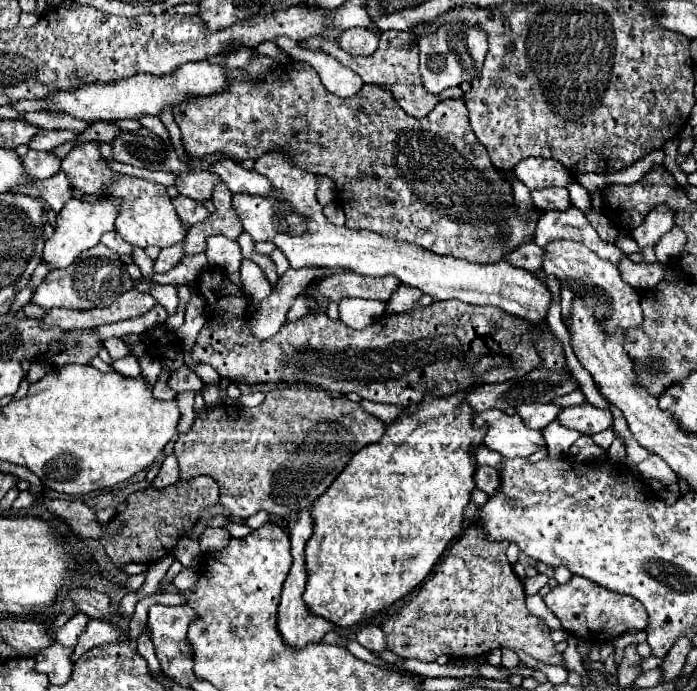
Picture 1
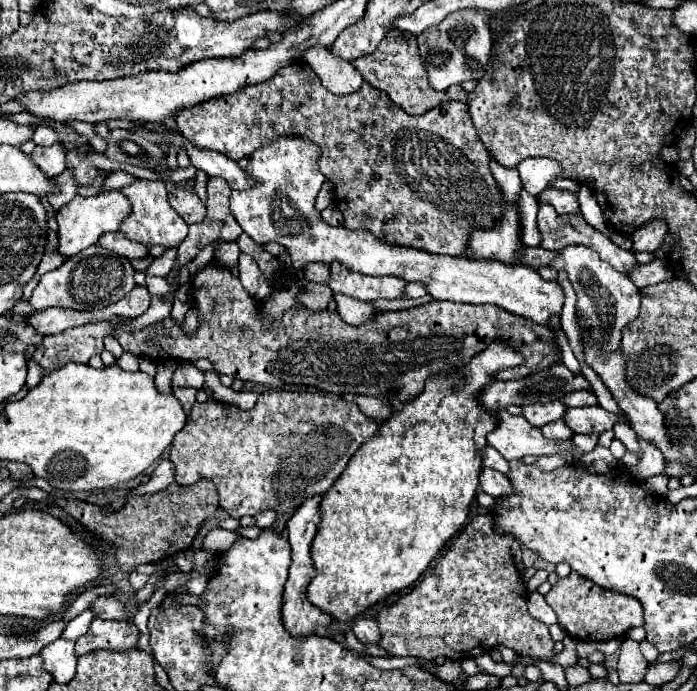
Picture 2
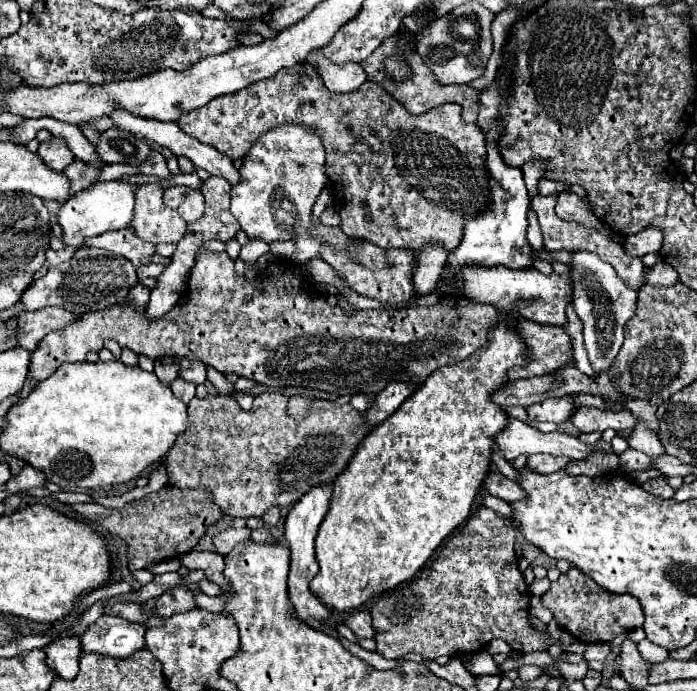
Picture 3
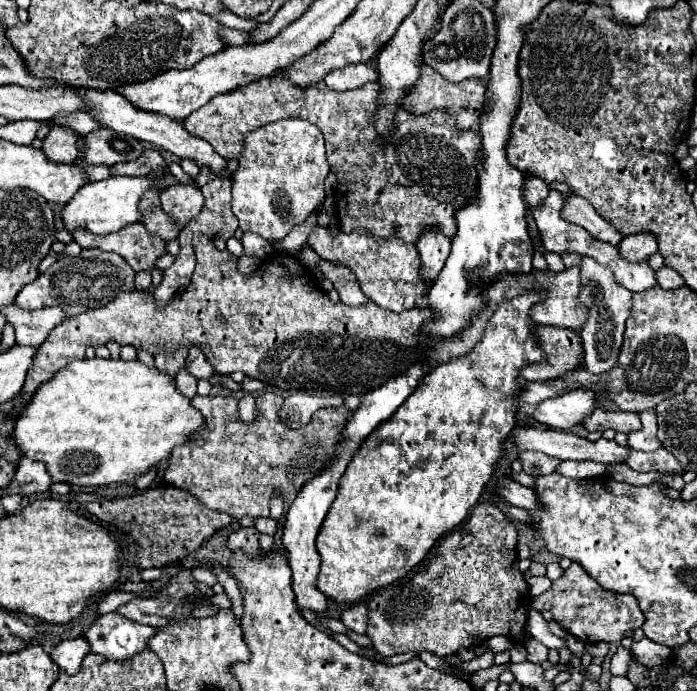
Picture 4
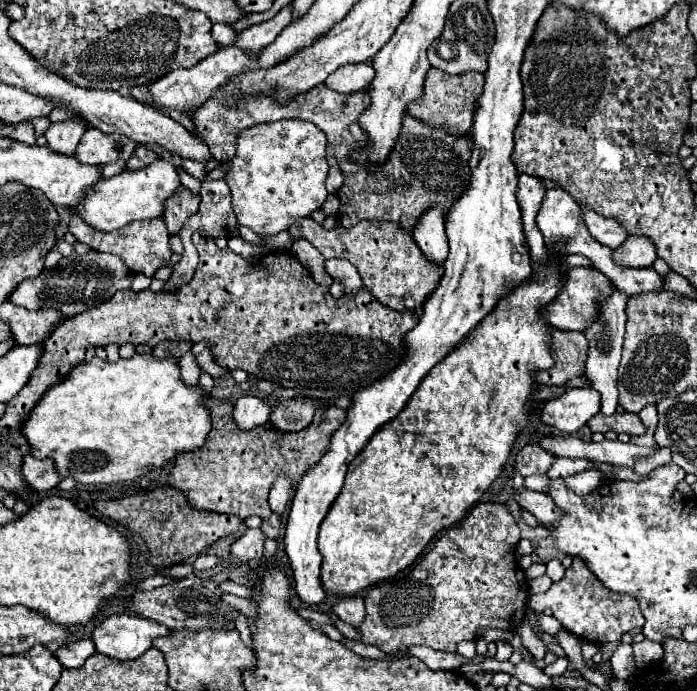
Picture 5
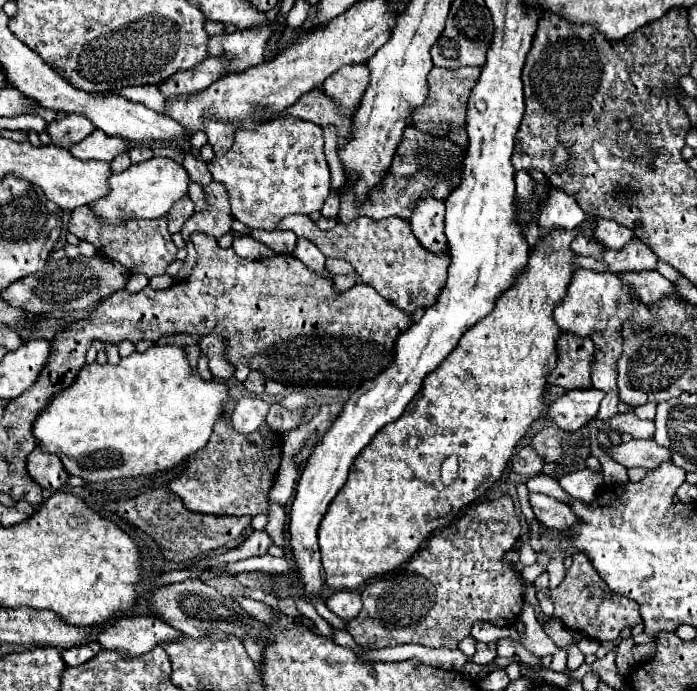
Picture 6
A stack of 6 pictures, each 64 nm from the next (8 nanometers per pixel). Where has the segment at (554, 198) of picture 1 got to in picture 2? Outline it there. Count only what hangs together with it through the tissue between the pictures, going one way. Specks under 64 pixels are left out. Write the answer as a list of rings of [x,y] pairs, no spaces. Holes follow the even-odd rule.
[[[548,188],[538,196],[538,202],[552,204],[560,216],[564,216],[564,214],[580,214],[580,206],[578,206],[578,200],[576,200],[574,192]]]

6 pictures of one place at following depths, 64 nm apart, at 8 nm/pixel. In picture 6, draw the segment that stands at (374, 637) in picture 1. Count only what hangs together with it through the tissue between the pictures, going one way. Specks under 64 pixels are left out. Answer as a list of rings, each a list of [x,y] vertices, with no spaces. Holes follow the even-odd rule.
[[[338,590],[326,600],[326,606],[342,620],[350,620],[360,612],[362,600],[356,590]]]

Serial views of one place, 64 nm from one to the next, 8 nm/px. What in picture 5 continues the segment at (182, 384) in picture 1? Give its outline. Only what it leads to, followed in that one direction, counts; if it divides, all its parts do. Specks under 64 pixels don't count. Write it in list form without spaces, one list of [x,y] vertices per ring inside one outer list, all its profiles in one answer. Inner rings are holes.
[[[196,342],[196,344],[192,346],[192,352],[196,354],[198,366],[200,366],[202,370],[206,370],[212,378],[220,378],[220,376],[224,376],[224,374],[228,372],[228,370],[224,370],[222,366],[218,366],[216,358],[212,356],[212,348],[210,348],[208,342]]]

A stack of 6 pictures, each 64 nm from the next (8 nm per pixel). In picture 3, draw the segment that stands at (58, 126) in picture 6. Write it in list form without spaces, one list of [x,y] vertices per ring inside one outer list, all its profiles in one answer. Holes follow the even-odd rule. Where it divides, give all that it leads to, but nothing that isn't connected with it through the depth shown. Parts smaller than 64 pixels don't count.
[[[52,136],[48,142],[42,142],[38,154],[44,158],[48,166],[52,166],[52,170],[64,170],[68,164],[74,162],[74,154],[68,148],[66,140],[58,136]]]

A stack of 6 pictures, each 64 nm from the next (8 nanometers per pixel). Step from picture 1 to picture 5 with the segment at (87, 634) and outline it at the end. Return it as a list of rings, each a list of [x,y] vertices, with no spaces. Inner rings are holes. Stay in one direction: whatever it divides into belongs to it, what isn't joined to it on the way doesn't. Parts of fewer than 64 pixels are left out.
[[[114,614],[96,626],[92,638],[98,652],[118,660],[134,660],[152,648],[154,638],[168,636],[170,630],[148,618]]]

